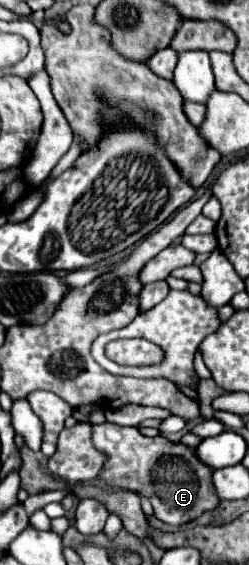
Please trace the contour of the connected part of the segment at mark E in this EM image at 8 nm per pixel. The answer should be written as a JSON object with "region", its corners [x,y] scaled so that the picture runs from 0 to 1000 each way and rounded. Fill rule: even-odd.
{"region":[[[442,747],[369,754],[369,782],[386,796],[426,804],[426,818],[394,846],[442,860],[594,881],[618,899],[618,913],[659,927],[731,931],[876,899],[884,881],[851,857],[859,828],[803,818],[787,793],[755,793],[723,782],[691,786],[667,775],[610,779],[570,772],[554,758],[490,758]]]}

